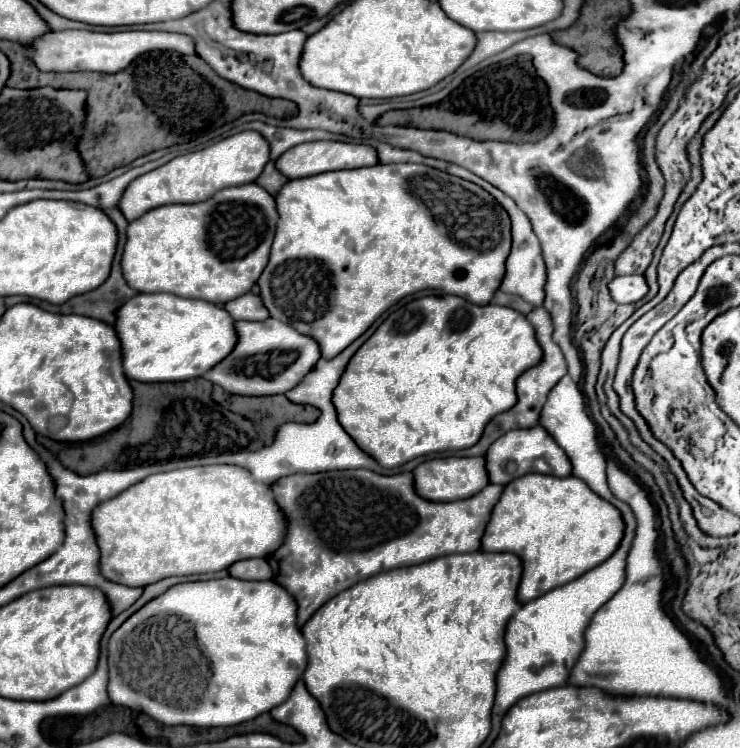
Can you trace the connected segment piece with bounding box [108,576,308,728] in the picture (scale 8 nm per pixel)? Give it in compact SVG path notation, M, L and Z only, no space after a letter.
M228 576L220 580L176 584L132 614L112 634L110 650L120 646L120 638L124 638L124 634L128 634L128 630L132 630L140 618L152 618L152 614L164 614L164 610L172 610L172 614L184 614L184 618L192 622L192 630L196 630L196 642L204 646L204 654L208 654L208 662L212 662L212 678L208 678L208 690L204 690L204 698L200 698L192 710L172 710L172 706L164 706L164 702L148 702L144 694L128 690L128 686L120 682L120 674L112 674L108 684L108 696L112 704L144 712L160 724L196 722L188 724L196 728L236 726L270 712L288 700L288 694L306 670L306 640L296 624L296 600L274 580L246 582Z

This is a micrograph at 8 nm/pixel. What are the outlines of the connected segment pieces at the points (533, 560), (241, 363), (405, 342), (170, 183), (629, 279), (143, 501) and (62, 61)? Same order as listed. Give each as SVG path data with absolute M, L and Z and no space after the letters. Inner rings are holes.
M526 474L524 478L516 478L514 482L506 484L482 536L482 550L518 554L524 564L518 600L524 604L532 598L540 598L540 594L546 594L556 586L564 586L564 582L572 582L572 578L580 578L580 574L586 574L588 570L592 570L592 566L600 566L604 558L610 558L616 552L616 546L620 546L620 538L624 538L622 534L624 520L620 518L620 510L604 502L604 498L600 498L598 494L592 494L584 480L576 476L556 478L544 474Z
M274 318L262 322L236 322L236 332L238 344L232 350L232 354L228 354L224 362L220 362L208 374L204 374L204 378L208 378L212 384L222 386L230 394L242 396L284 394L290 388L294 388L304 378L304 374L308 374L320 360L320 348L312 338L300 334L298 330L292 330L292 326L286 326L284 322L276 322Z
M424 296L418 300L412 300L410 304L394 310L380 326L378 330L364 342L364 346L352 356L344 378L340 380L338 388L334 390L334 406L338 404L338 420L344 426L344 430L352 436L352 440L366 452L370 454L374 460L378 460L380 466L384 468L396 468L406 464L408 460L414 460L418 456L424 454L432 454L432 452L446 452L446 450L462 450L462 448L470 448L474 446L486 424L496 416L502 414L504 410L510 410L516 404L516 378L520 378L520 374L524 374L524 370L530 370L532 366L536 366L534 362L540 362L544 354L540 354L540 344L536 342L532 324L526 320L526 316L522 316L520 312L512 310L512 308L504 308L504 306L494 306L494 304L486 304L486 306L476 306L460 296L444 296L444 298L436 298L436 296Z
M244 130L234 136L228 136L208 148L188 152L182 156L172 158L168 164L142 174L130 186L126 188L122 200L120 200L120 210L124 212L126 220L132 222L140 216L144 216L148 210L166 206L166 204L194 204L194 202L204 202L212 198L212 194L228 188L228 186L242 186L254 182L264 166L268 164L268 142L264 142L264 136Z
M616 276L610 284L610 294L618 304L634 304L642 300L648 292L644 276Z
M218 464L180 468L144 478L130 490L96 506L92 528L100 544L102 574L124 586L148 586L168 576L220 572L240 560L268 558L276 552L280 542L284 542L288 522L284 522L284 514L280 514L280 506L276 506L268 484L256 482L256 478L240 466Z
M64 30L48 32L32 42L32 60L44 72L76 72L92 70L104 74L118 74L132 64L132 58L146 54L148 50L180 50L180 54L194 54L192 38L172 32L88 32L88 30Z

